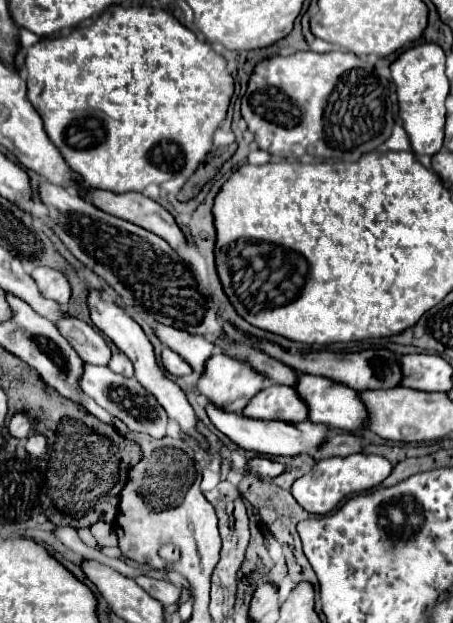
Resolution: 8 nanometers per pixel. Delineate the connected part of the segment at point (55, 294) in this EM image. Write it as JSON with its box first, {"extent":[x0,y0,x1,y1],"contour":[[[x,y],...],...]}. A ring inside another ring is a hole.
{"extent":[32,267,72,307],"contour":[[[36,267],[32,271],[32,277],[40,289],[40,295],[44,295],[46,299],[56,301],[58,305],[66,307],[70,297],[72,297],[72,289],[68,279],[56,271],[56,269],[44,269],[44,267]]]}

